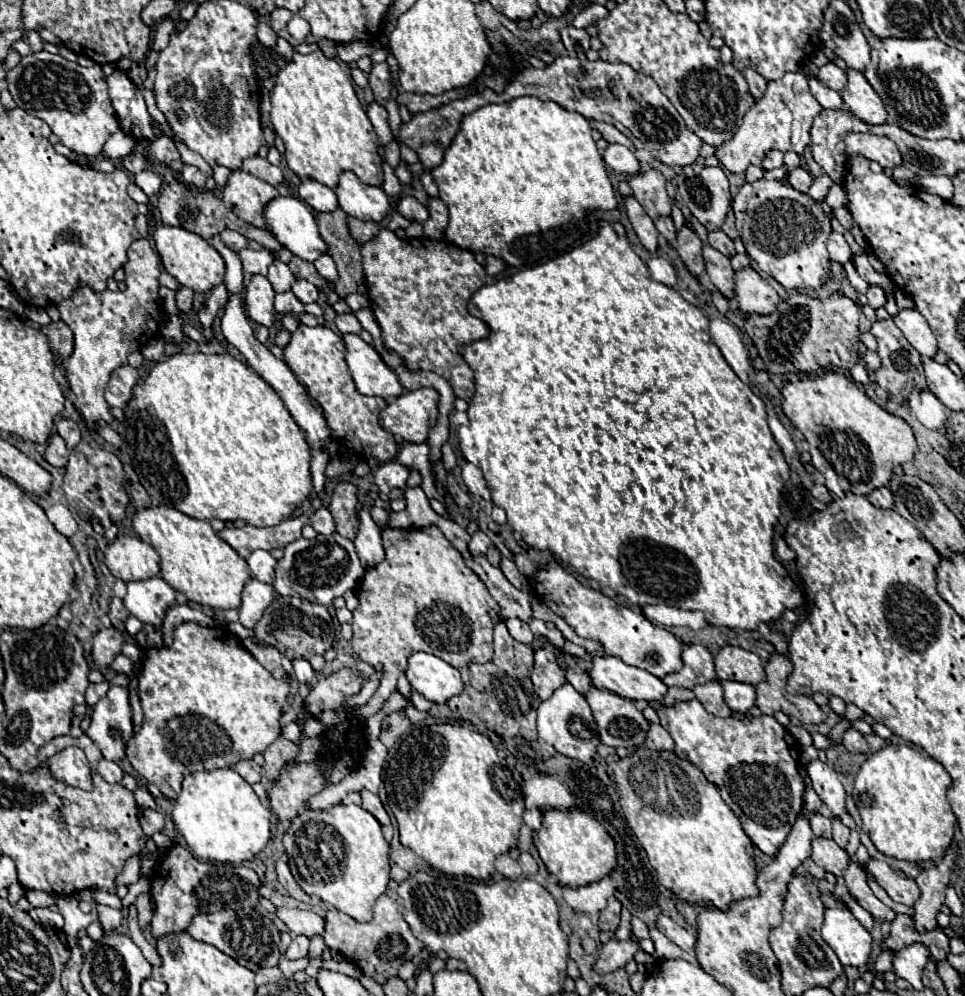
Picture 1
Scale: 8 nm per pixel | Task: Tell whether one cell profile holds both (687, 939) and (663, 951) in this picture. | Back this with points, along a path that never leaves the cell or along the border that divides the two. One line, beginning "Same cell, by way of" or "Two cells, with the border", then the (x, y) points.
Two cells, with the border (655, 928), (658, 928), (660, 933), (663, 933), (672, 943), (681, 947), (684, 951), (695, 952)

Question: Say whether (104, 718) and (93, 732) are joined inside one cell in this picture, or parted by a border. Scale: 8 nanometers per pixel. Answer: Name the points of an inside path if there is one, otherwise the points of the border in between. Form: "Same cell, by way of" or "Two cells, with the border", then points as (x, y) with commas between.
Same cell, by way of (101, 726)

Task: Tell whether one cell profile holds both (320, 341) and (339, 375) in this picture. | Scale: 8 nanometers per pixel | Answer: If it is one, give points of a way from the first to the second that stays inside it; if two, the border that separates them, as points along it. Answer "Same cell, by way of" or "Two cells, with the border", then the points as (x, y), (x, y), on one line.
Same cell, by way of (329, 357)

